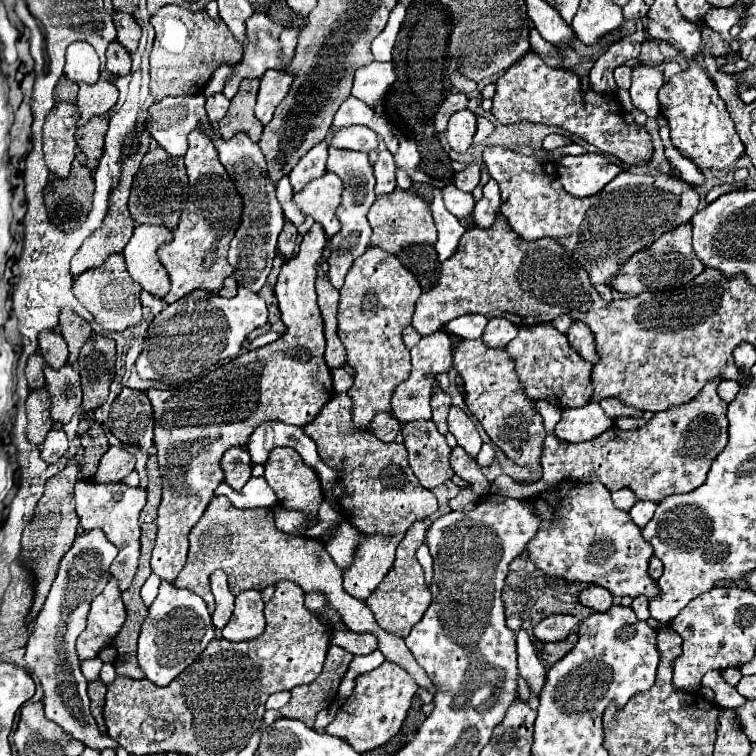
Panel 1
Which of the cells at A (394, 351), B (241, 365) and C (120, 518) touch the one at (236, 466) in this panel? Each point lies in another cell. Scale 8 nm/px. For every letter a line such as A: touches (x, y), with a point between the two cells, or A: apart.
A: apart
B: touches (222, 456)
C: apart

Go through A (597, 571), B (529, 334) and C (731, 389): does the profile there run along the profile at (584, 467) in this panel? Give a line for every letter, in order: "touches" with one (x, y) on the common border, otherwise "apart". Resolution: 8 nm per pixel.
A: touches (594, 482)
B: touches (548, 403)
C: touches (718, 392)

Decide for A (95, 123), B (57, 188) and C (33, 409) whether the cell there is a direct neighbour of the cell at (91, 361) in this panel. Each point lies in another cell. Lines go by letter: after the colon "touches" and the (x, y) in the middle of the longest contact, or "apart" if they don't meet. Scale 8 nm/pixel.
A: apart
B: apart
C: apart

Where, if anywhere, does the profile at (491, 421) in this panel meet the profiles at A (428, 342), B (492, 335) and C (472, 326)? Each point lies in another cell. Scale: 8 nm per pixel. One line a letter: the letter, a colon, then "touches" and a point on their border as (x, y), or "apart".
A: touches (452, 357)
B: touches (490, 346)
C: touches (472, 338)

